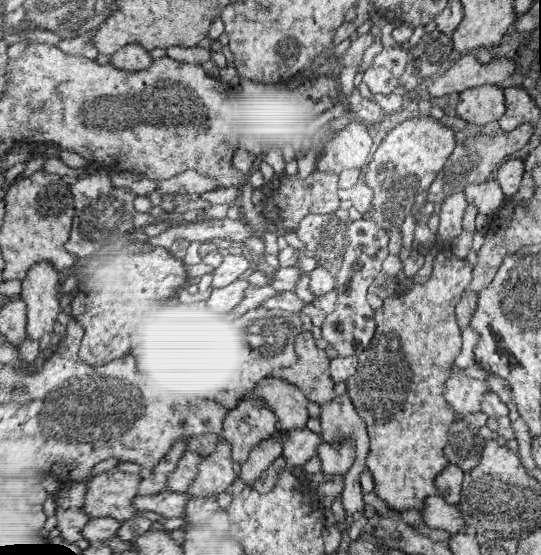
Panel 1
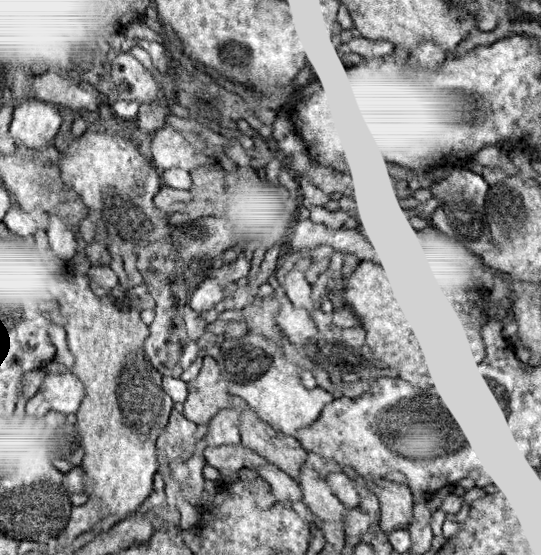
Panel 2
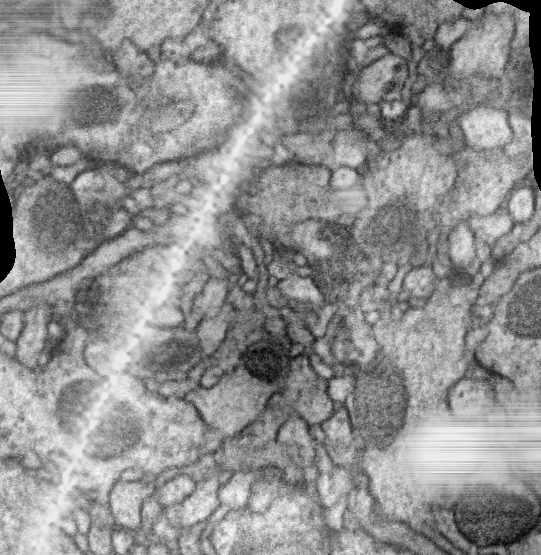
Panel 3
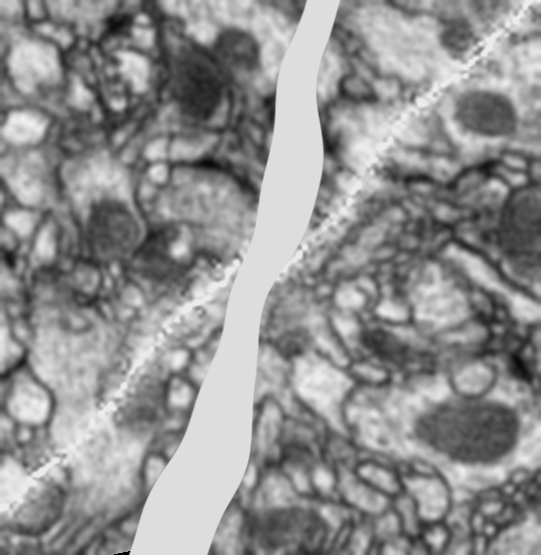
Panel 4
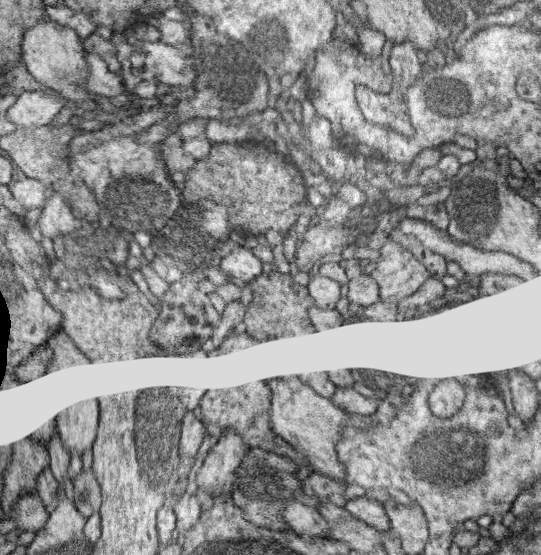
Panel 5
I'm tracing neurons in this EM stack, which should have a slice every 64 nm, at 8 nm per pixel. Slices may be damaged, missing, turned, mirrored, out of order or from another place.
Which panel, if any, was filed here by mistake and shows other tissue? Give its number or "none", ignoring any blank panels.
none

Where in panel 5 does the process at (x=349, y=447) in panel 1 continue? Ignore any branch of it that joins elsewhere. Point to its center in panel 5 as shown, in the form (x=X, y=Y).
(x=187, y=514)

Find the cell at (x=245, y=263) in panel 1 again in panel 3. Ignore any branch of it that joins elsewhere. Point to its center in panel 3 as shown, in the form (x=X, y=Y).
(x=208, y=304)

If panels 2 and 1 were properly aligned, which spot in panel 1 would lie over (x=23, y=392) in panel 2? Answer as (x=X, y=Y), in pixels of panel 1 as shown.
(x=510, y=396)

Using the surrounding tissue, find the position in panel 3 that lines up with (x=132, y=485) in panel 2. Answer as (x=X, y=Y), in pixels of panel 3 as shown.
(x=390, y=487)

